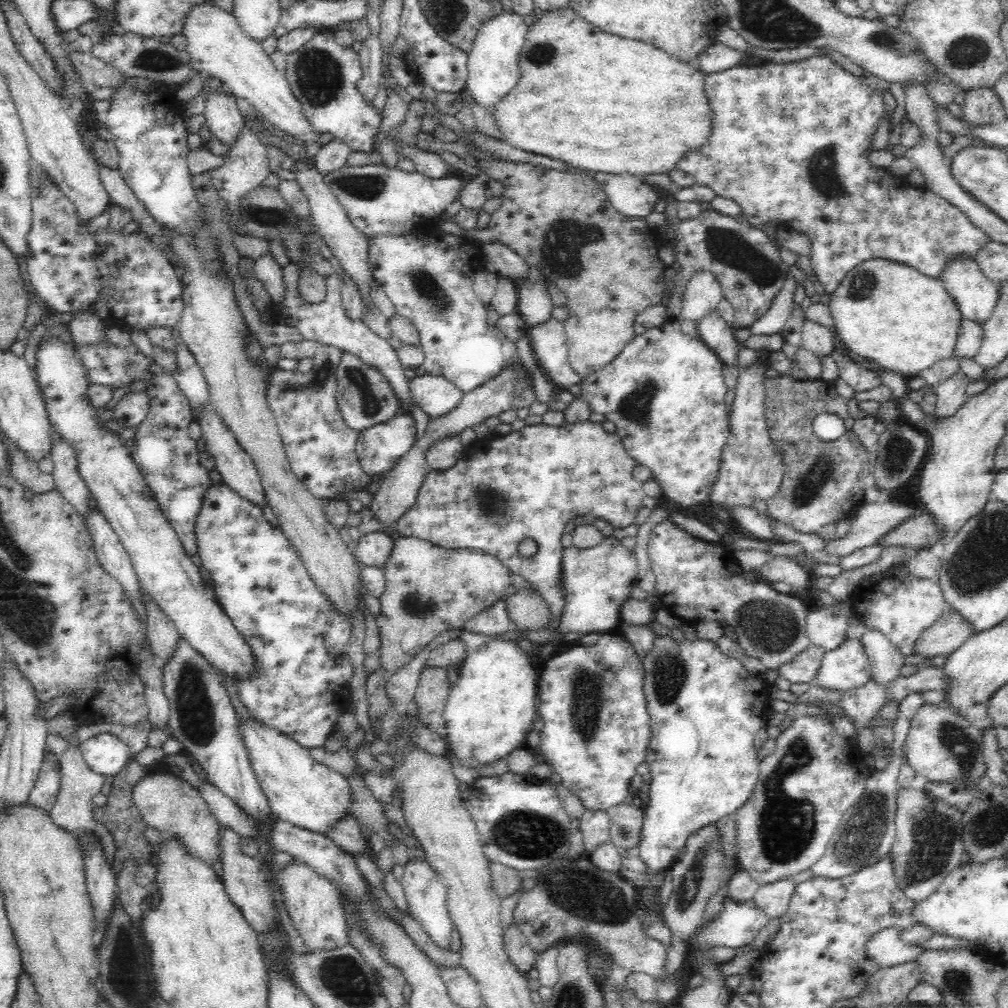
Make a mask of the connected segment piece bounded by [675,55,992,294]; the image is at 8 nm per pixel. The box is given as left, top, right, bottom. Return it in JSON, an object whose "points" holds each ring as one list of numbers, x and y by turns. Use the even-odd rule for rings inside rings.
{"points":[[822,55,794,62,764,62,764,60,761,60,756,65,738,64,720,72,707,74,704,84,708,103,710,103,710,111,712,111,712,130,710,136,702,146,689,150,677,162,675,168,692,174,695,178,695,184,712,188,715,196,722,196,722,198,736,201,740,205,740,213,744,214,747,222,752,227,762,229,764,224,773,222,776,226,786,226,808,236,812,245,812,248,810,248,811,267,817,279,824,286,826,293,832,294,838,288,840,281,846,276,846,273,849,273,857,264,874,258,901,262,914,267,922,274,939,278,942,269,945,269,946,263,950,259,956,258,956,256,968,256,975,260,976,254,986,246,985,242,992,241,988,234,980,230,949,200,938,196,931,190,924,190,924,188,920,190,920,188,916,188,913,185,907,188,907,175,893,174,888,170,888,167,883,169,877,168,868,161,868,155,872,151,870,142,872,142,876,127,886,113,882,92,878,89,872,89,866,83,864,77,855,76,846,71,830,57],[902,176,906,179,906,188,899,187,900,182,902,182]]}

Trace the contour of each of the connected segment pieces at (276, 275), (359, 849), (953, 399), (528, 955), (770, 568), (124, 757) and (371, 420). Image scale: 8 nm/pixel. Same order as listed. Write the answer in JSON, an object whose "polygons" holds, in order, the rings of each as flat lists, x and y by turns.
{"polygons":[[[271,252,256,259,253,267,253,274,266,287,266,291,268,291,267,296,270,298,270,301,272,300,272,302,280,306,286,290,283,281,283,268,276,263]],[[351,813,342,815,333,825,325,832,330,840,334,841,336,846,344,849,352,856,355,853,369,852,374,856,369,847,368,840,362,836,360,831,361,824,351,815]],[[960,370,934,385,937,396,934,415,938,419,952,416,967,401,966,387,970,382,971,380]],[[511,923,503,934,503,940,509,960,520,973,527,975,531,969,535,969,537,953,528,945,526,936,518,926]],[[774,557,754,571,758,577,769,584,784,582,792,585,789,595,797,595,809,586,808,570,800,567,791,557]],[[108,732,84,740,79,747,88,766,99,775,118,774,132,758,126,744]],[[342,352,336,371,336,386,338,410,351,429,361,431,370,428,390,420,400,411,398,395,394,393,392,385,388,384,382,371,366,364,352,352]]]}

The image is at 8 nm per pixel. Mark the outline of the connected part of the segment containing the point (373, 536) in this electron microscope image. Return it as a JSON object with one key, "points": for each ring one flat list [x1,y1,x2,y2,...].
{"points":[[389,530,384,532,370,532,360,537,358,546,352,553,356,562,362,565,383,567,392,552,394,540]]}

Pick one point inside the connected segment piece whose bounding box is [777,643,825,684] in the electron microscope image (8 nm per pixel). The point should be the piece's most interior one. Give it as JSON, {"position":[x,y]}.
{"position":[803,667]}

